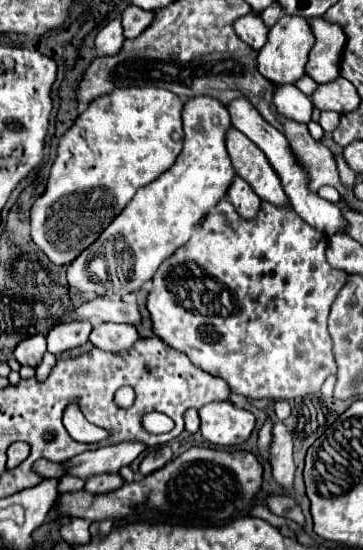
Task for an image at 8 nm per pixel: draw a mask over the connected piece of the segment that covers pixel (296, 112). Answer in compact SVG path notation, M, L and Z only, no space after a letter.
M293 84L275 86L273 103L277 106L279 114L285 114L285 118L297 120L297 122L309 122L313 112L313 102L309 96L305 96L299 88Z

